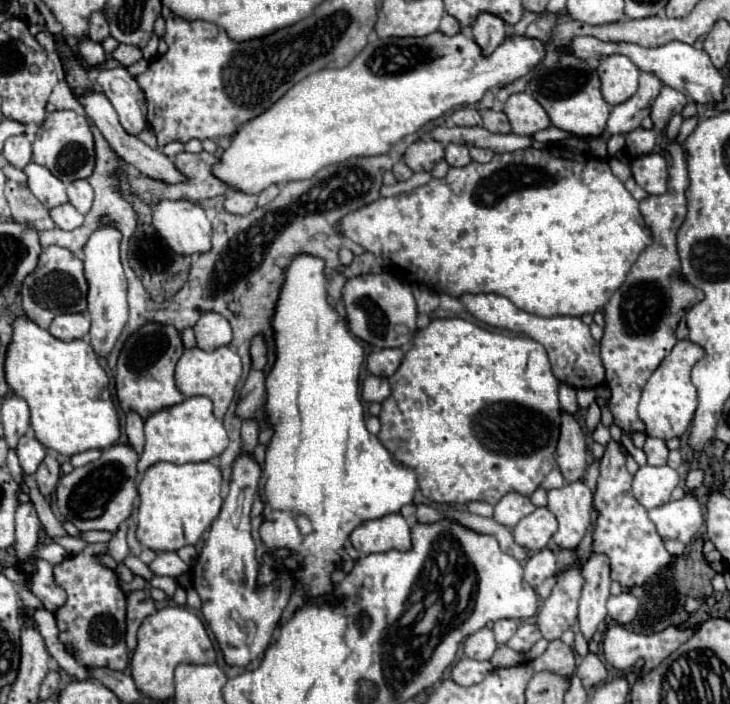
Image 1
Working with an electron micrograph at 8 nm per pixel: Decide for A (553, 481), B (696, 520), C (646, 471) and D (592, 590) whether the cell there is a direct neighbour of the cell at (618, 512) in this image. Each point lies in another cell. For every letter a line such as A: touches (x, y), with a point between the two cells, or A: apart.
A: apart
B: touches (655, 525)
C: touches (635, 496)
D: touches (609, 561)

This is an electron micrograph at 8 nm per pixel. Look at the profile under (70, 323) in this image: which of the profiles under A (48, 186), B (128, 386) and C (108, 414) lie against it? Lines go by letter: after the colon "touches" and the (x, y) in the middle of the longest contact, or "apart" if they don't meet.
A: apart
B: apart
C: touches (64, 340)

